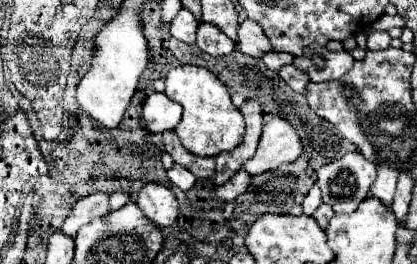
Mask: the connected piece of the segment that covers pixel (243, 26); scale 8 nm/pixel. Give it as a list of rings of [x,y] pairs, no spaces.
[[[245,20],[245,22],[239,24],[235,46],[237,46],[239,52],[249,54],[253,58],[261,58],[265,52],[271,50],[271,44],[269,44],[267,36],[259,28],[259,24],[255,24],[253,20]]]

